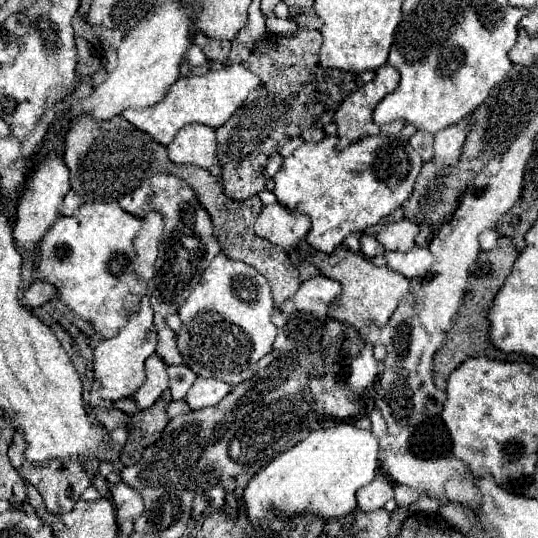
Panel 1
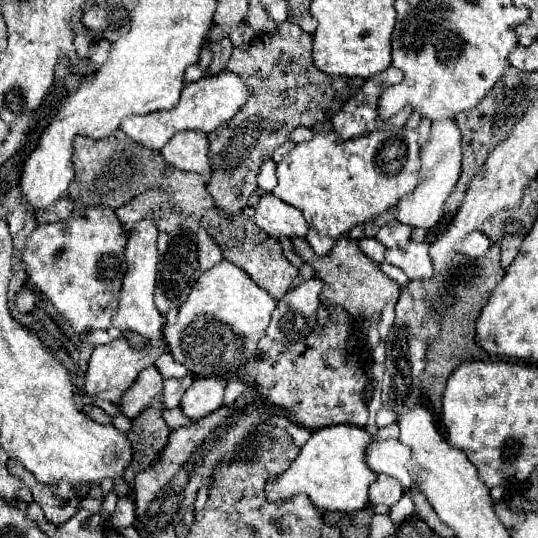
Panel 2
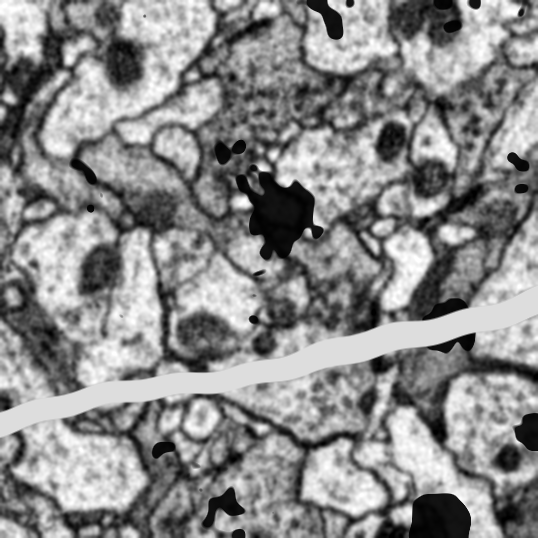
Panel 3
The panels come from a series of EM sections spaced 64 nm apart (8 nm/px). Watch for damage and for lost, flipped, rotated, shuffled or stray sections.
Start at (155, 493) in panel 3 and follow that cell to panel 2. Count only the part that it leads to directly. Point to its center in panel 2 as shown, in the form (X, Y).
(149, 434)

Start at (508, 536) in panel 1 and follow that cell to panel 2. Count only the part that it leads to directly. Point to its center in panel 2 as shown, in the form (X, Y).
(530, 532)

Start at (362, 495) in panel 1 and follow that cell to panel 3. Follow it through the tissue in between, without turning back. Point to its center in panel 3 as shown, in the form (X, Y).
(400, 482)

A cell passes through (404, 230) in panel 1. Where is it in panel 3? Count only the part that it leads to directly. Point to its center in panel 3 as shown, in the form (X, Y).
(383, 227)

